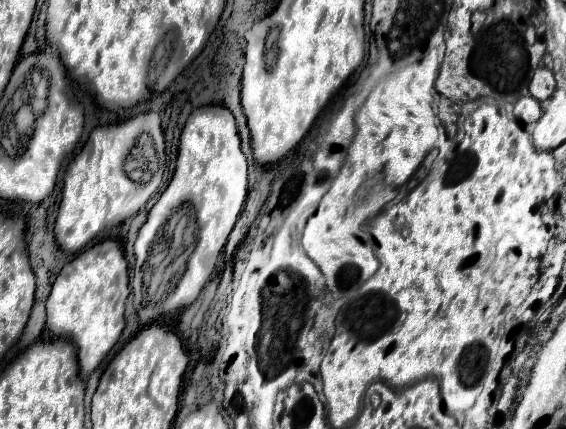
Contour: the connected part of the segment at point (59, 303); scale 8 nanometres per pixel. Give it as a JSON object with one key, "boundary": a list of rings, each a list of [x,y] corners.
{"boundary":[[[114,240],[94,244],[60,270],[46,302],[46,328],[54,336],[76,344],[84,376],[90,376],[118,342],[124,330],[124,304],[128,294],[128,262]]]}

